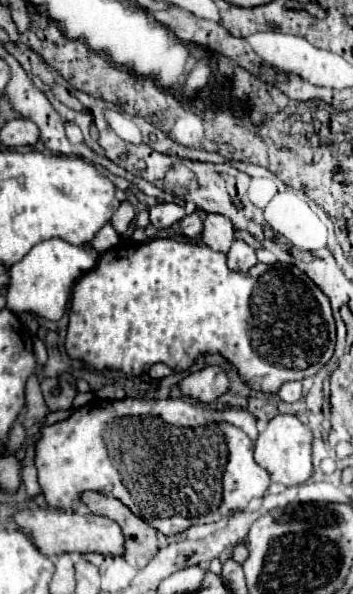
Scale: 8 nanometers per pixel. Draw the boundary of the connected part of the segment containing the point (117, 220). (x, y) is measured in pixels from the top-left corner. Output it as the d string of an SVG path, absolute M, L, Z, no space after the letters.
M125 200L125 202L121 202L121 208L115 212L115 216L111 218L111 224L113 224L113 228L119 232L119 234L125 234L127 230L129 230L129 226L131 226L131 222L133 222L133 206Z

